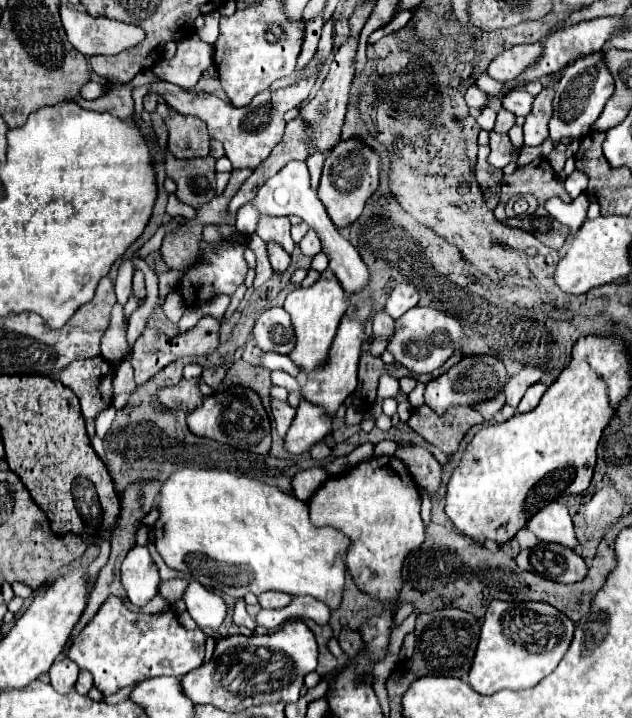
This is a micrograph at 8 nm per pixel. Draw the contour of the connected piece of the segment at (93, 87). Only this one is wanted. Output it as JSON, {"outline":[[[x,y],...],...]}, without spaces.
{"outline":[[[92,80],[82,88],[82,98],[86,98],[86,100],[96,100],[100,96],[104,96],[104,86],[100,82]]]}

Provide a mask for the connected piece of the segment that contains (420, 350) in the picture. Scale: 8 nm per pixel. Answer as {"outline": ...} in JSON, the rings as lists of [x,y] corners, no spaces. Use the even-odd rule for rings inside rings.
{"outline":[[[416,306],[396,320],[396,334],[388,344],[388,352],[392,352],[396,362],[406,366],[410,372],[424,374],[440,368],[456,352],[462,338],[464,338],[464,330],[452,316],[444,314],[442,310]]]}

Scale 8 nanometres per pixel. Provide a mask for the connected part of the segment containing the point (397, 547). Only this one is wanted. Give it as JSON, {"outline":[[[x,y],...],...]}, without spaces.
{"outline":[[[380,456],[354,466],[344,476],[328,478],[308,500],[314,526],[332,526],[350,538],[346,566],[362,592],[388,602],[402,586],[402,562],[408,552],[424,542],[420,518],[420,494],[406,470],[394,456]]]}

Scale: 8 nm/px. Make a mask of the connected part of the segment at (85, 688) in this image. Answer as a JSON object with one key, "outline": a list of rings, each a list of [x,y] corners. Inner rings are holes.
{"outline":[[[86,670],[80,672],[78,682],[76,682],[76,690],[78,690],[78,694],[82,694],[82,696],[86,696],[86,694],[92,690],[92,676],[90,676]]]}

